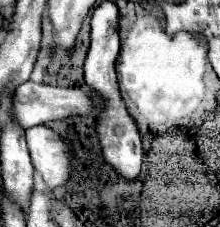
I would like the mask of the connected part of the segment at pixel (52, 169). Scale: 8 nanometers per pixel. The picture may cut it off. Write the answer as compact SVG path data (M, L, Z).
M45 125L27 129L25 137L33 167L43 177L47 187L55 189L63 185L71 175L71 165L69 165L71 155L67 143L59 137L57 131Z

